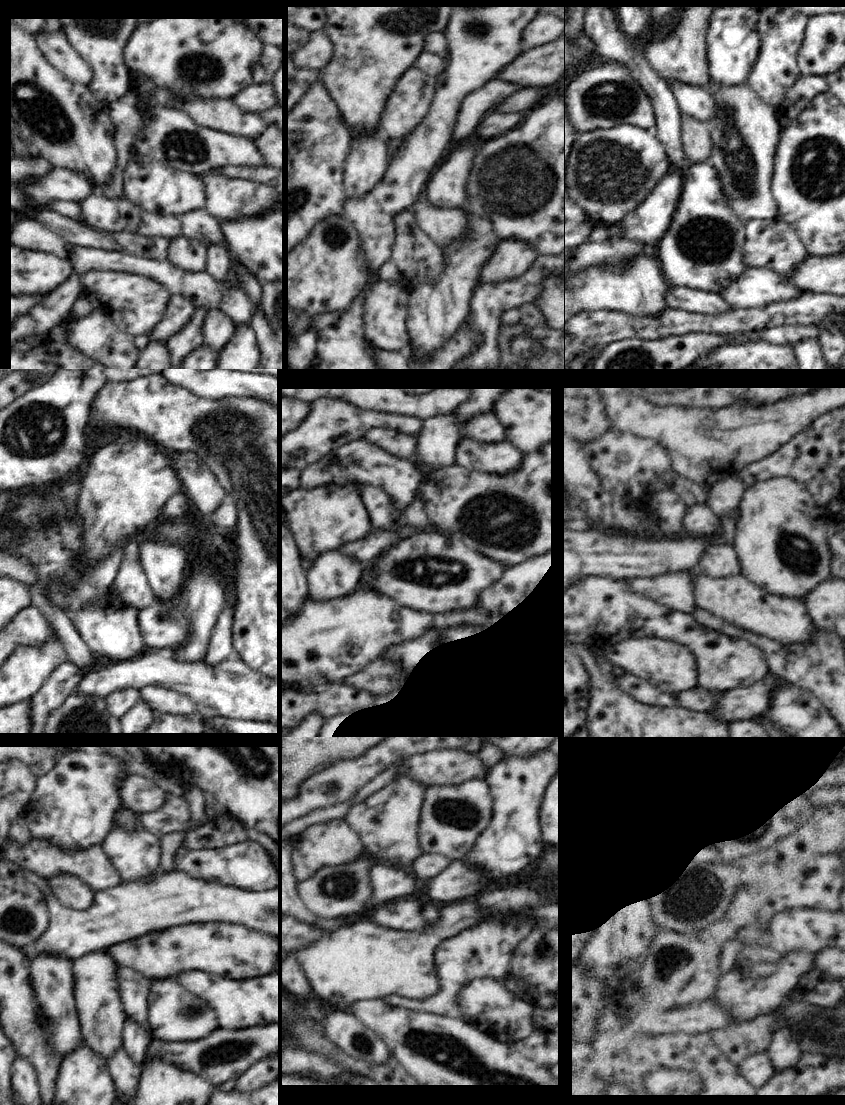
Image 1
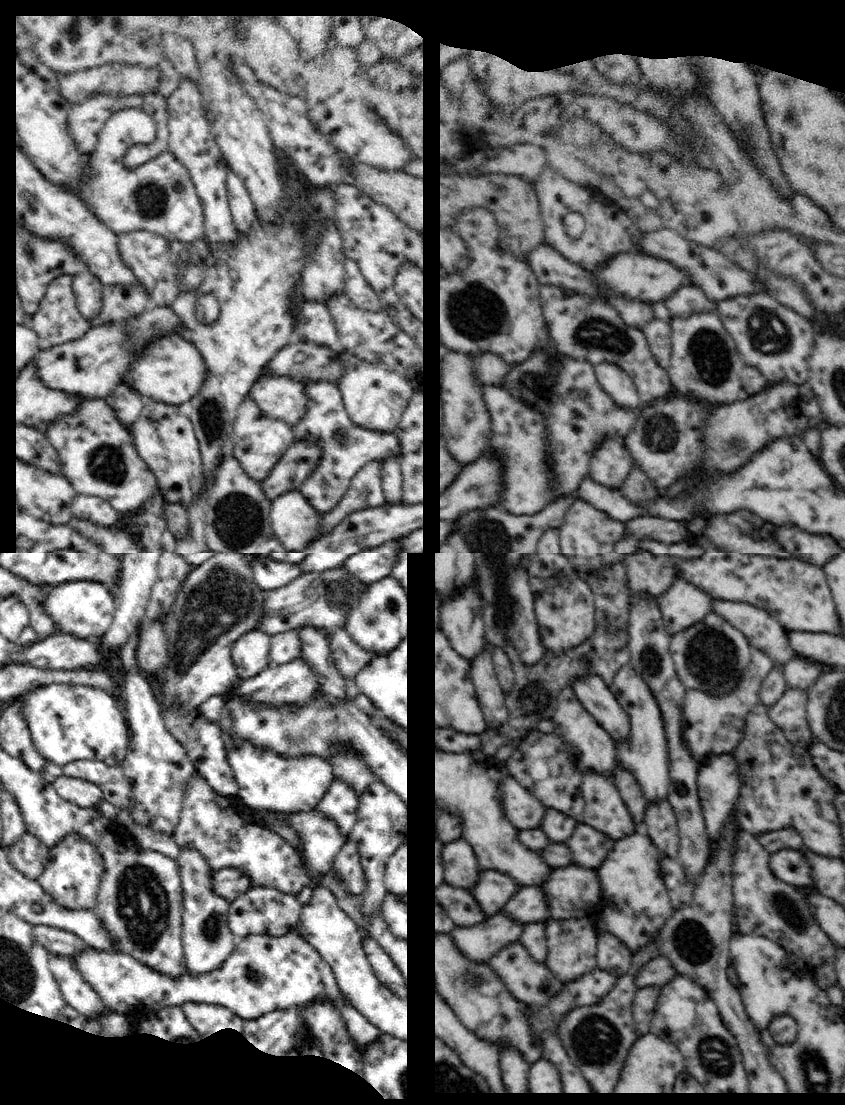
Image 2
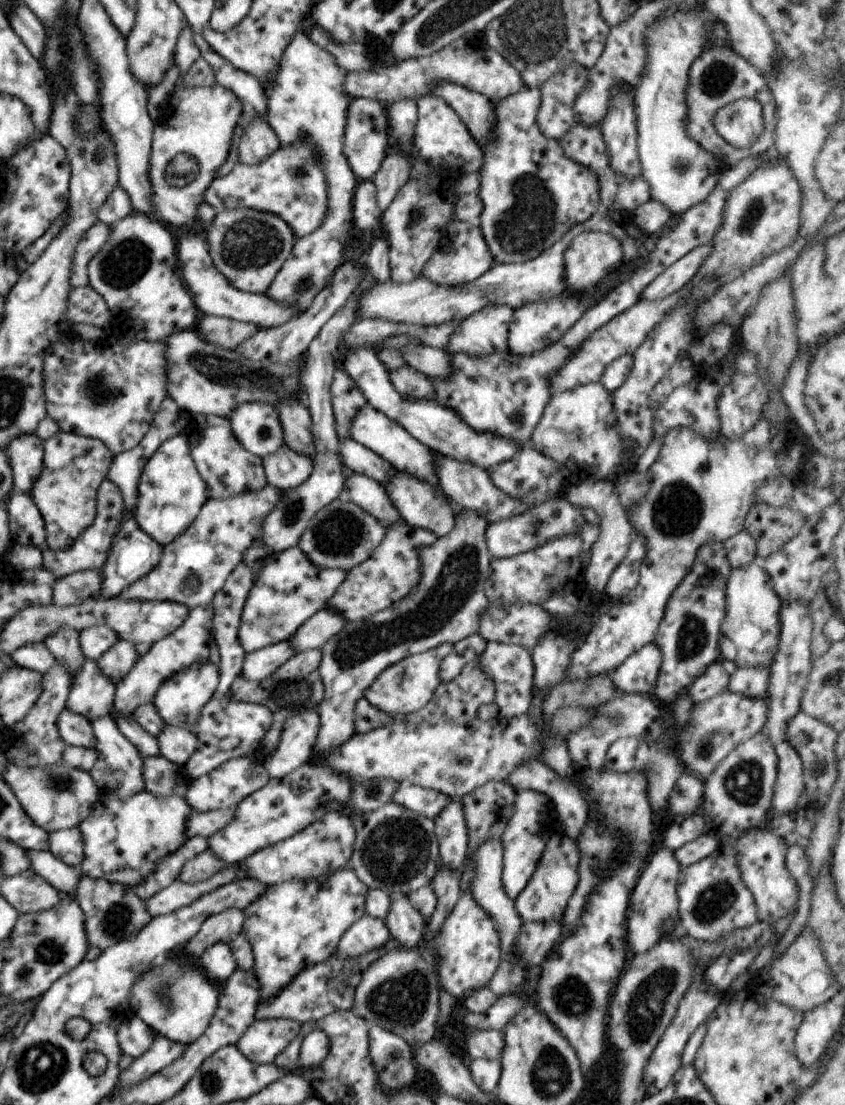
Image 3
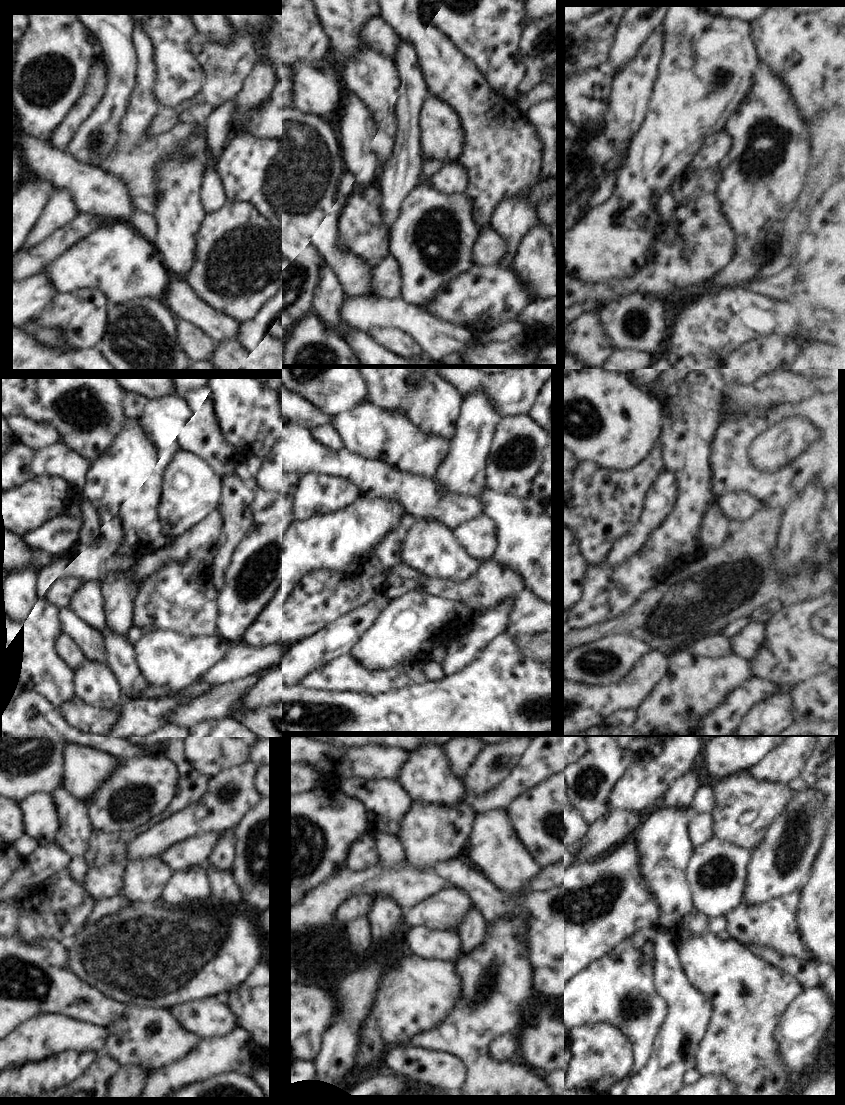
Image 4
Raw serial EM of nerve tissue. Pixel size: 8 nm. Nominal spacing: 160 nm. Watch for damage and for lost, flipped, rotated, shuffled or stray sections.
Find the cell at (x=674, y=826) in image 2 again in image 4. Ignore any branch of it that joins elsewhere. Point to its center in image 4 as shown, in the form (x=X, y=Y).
(x=145, y=879)

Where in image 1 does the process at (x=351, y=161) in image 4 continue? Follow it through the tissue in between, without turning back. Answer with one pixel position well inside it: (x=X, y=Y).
(x=474, y=106)

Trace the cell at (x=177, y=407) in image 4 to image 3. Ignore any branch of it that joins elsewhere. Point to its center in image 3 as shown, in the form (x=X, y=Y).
(x=227, y=469)

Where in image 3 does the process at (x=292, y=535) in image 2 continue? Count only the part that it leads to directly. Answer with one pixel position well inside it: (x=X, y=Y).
(x=411, y=384)

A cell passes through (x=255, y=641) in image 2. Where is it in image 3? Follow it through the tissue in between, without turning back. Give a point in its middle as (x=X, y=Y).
(x=258, y=427)

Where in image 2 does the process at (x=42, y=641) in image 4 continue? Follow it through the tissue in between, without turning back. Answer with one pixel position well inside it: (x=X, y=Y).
(x=530, y=905)

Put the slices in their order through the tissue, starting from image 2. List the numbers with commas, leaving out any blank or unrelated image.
2, 3, 1, 4

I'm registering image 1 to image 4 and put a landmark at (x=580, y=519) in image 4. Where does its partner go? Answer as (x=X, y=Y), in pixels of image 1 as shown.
(x=13, y=833)

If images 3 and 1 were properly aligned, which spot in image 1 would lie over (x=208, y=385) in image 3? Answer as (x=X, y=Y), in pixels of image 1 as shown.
(x=738, y=92)

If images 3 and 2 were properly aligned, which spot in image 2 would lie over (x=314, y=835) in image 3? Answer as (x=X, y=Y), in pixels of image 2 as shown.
(x=670, y=730)

